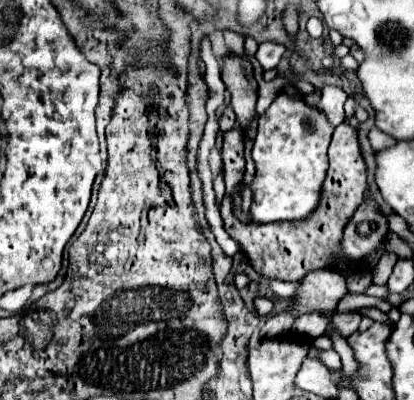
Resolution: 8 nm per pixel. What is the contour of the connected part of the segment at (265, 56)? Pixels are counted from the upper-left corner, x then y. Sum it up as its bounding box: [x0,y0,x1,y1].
[254,43,286,71]

